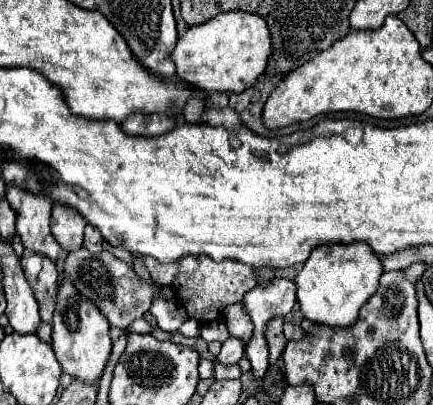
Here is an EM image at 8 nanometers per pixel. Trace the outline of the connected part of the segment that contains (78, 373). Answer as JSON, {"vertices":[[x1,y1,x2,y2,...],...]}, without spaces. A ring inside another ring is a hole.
{"vertices":[[63,259,55,261,59,271,59,289,55,297,55,311,53,311,53,333,51,333,51,347,57,355,57,361,63,367,63,373,77,381,95,383,103,375,103,369,107,365,109,353,111,353,111,337,109,337,109,323,107,317,97,307,91,307,75,287,71,287,71,281,63,275]]}

